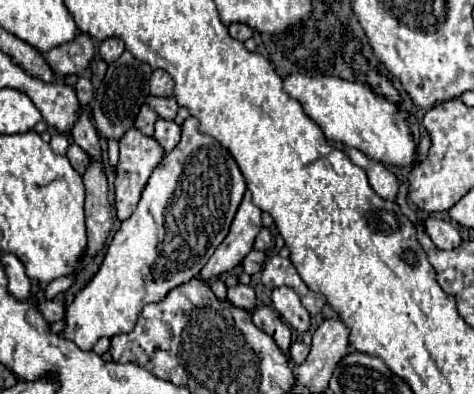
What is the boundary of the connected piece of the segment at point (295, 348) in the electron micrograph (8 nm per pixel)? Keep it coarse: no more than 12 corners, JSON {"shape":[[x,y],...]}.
{"shape":[[295,341],[289,351],[293,363],[303,363],[309,347]]}

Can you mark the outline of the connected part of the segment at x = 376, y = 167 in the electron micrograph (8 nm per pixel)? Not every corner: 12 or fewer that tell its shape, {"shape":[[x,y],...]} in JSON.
{"shape":[[355,151],[353,163],[383,199],[397,199],[399,179],[385,163]]}

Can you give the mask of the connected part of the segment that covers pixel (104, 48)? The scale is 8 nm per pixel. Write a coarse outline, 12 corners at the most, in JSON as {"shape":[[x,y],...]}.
{"shape":[[109,37],[99,45],[99,55],[113,63],[125,45],[117,37]]}

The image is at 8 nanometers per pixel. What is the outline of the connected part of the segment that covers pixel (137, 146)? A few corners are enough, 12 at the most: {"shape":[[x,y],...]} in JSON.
{"shape":[[137,129],[119,141],[115,209],[125,221],[165,151]]}

